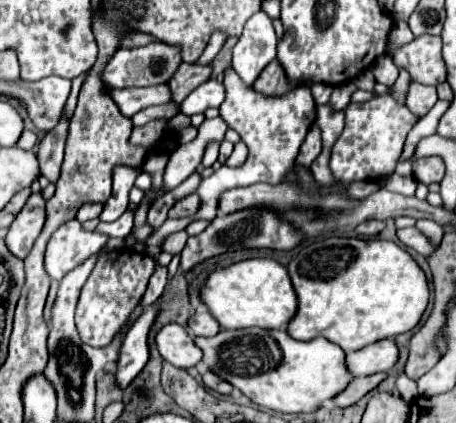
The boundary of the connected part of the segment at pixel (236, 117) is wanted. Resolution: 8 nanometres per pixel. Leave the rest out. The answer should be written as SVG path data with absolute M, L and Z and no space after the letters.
M231 67L225 69L223 85L225 85L225 101L221 103L219 111L221 111L221 117L227 121L227 125L241 135L243 143L247 143L247 147L249 147L247 161L237 169L215 171L211 177L203 179L199 189L197 189L197 193L201 195L201 201L203 201L203 209L199 209L199 217L189 217L187 221L167 219L145 241L147 247L149 247L147 249L149 255L159 253L161 241L169 233L183 231L191 219L207 219L207 221L211 221L215 217L219 193L223 193L227 189L233 189L233 187L253 185L253 183L269 183L269 185L281 183L283 177L289 173L289 169L295 163L295 157L299 153L303 137L307 135L307 129L315 121L315 101L311 97L309 87L305 87L305 85L289 91L285 97L263 97L263 95L255 93L253 87L245 87L243 81L239 81L239 75Z

